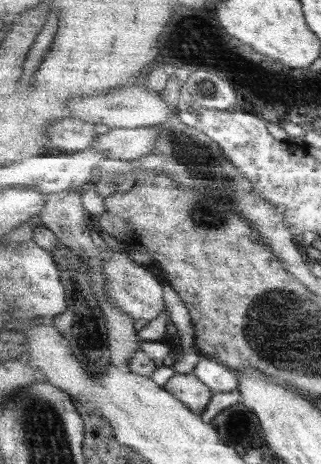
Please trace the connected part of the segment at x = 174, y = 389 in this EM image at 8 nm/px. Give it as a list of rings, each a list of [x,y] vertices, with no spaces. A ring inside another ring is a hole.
[[[176,374],[164,387],[172,392],[178,399],[183,400],[196,414],[207,411],[207,405],[211,402],[212,390],[199,376],[190,374]]]

